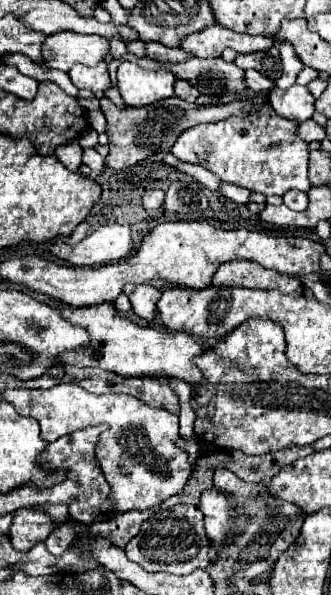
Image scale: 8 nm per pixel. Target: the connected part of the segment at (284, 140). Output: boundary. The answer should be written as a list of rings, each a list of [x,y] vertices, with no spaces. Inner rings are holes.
[[[254,101],[260,103],[258,113],[240,113],[218,123],[204,123],[186,129],[172,145],[174,157],[206,167],[226,183],[234,183],[264,195],[284,195],[290,189],[308,191],[308,143],[296,139],[294,129],[298,123],[276,115],[268,101]]]

